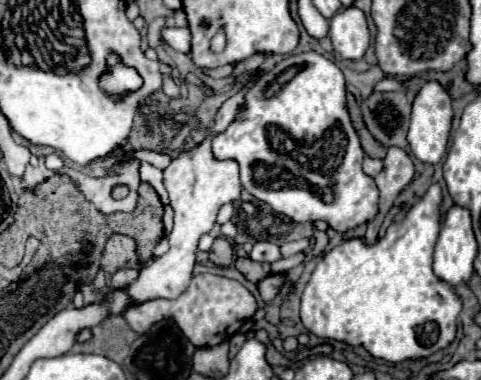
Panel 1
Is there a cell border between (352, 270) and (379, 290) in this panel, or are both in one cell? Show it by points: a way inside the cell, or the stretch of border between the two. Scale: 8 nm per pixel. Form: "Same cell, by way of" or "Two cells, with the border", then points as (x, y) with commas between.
Same cell, by way of (367, 278)

